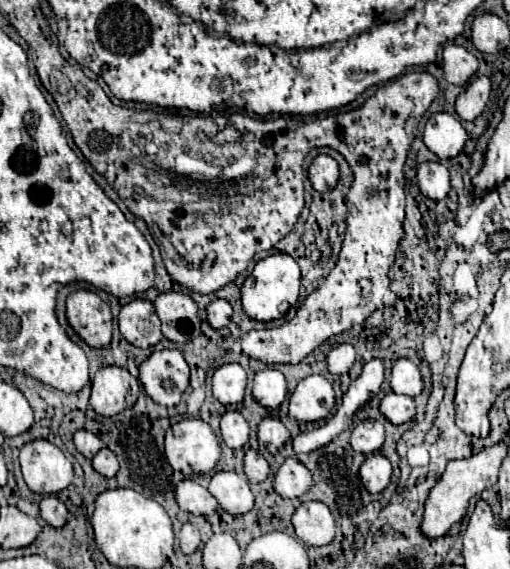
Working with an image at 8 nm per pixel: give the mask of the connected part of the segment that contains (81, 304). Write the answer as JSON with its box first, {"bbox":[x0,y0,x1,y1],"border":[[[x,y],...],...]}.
{"bbox":[66,289,112,347],"border":[[[78,289],[66,299],[66,317],[70,327],[90,347],[104,347],[112,339],[110,305],[94,291]]]}

